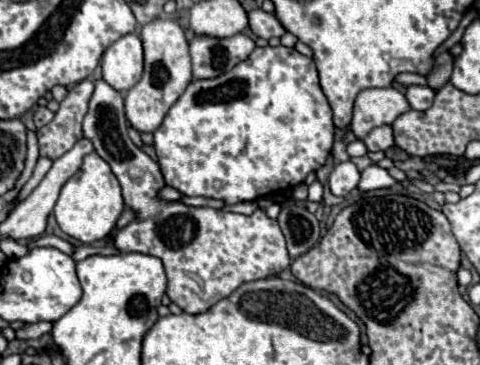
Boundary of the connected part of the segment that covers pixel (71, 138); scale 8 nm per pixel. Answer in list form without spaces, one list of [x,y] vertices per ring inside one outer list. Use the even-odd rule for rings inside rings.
[[[85,79],[73,85],[67,97],[59,103],[59,111],[53,121],[37,131],[39,137],[39,155],[57,159],[67,153],[83,137],[83,117],[93,95],[93,81]]]

